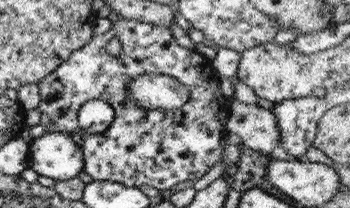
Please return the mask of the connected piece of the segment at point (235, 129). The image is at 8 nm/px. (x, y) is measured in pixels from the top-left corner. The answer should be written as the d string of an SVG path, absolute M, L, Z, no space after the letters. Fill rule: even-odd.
M232 100L225 121L225 130L252 151L268 155L280 146L280 130L275 115L256 104Z

